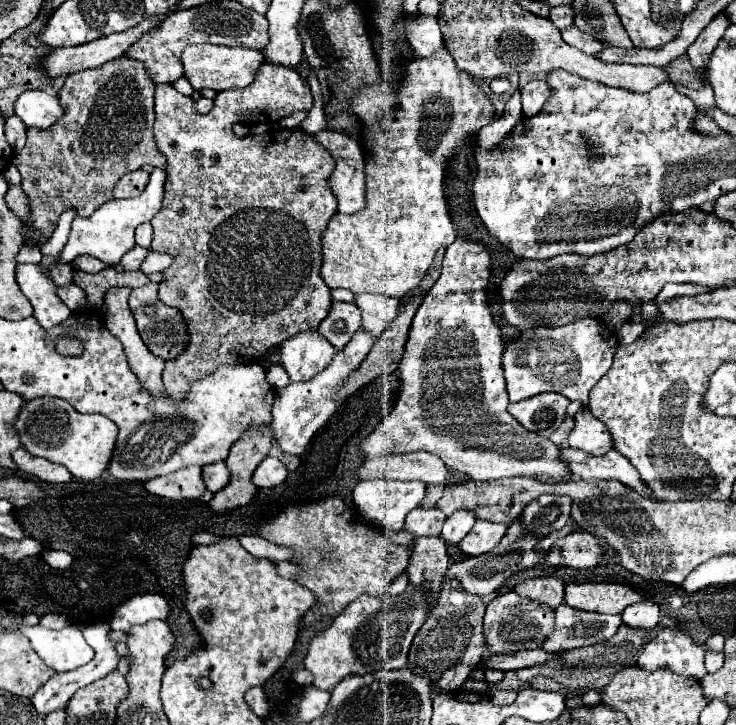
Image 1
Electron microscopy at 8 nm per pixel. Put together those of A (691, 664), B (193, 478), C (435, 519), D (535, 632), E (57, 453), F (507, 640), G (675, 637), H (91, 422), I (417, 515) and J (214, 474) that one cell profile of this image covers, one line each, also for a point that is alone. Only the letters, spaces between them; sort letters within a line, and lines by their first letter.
A G
B
C I
D F
E H
J

